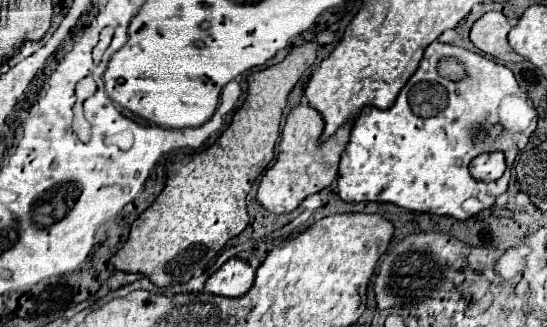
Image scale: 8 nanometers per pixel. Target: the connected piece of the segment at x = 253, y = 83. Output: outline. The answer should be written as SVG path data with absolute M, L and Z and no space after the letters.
M308 42L302 46L296 46L288 52L288 56L266 70L256 70L248 76L248 96L244 104L238 108L238 112L232 118L232 124L222 132L222 136L206 148L202 154L192 154L180 162L176 162L168 170L168 182L162 194L156 198L156 202L146 208L132 224L128 242L110 258L112 266L122 272L140 272L150 278L156 286L170 286L170 284L182 284L190 278L202 274L210 260L226 246L230 238L236 238L246 226L248 226L248 212L246 212L246 194L250 192L254 180L268 168L268 164L274 158L274 146L276 138L280 134L280 118L282 110L286 106L288 94L294 88L294 84L300 80L304 70L308 70L316 60L316 42Z

